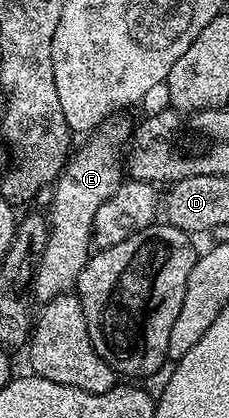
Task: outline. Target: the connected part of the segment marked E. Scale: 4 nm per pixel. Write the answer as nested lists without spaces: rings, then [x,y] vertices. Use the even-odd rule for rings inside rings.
[[[111,118],[101,125],[87,139],[91,140],[67,159],[62,173],[52,185],[54,197],[48,211],[50,233],[44,254],[38,259],[38,268],[34,271],[32,296],[35,301],[45,302],[70,292],[92,255],[96,210],[100,210],[100,206],[104,206],[104,202],[108,202],[124,183],[123,152],[132,135],[132,124],[118,119]]]

